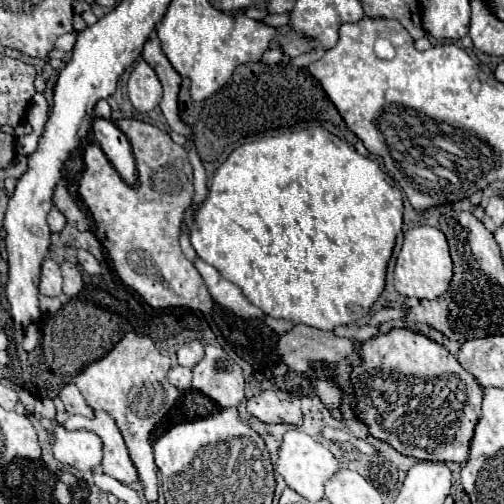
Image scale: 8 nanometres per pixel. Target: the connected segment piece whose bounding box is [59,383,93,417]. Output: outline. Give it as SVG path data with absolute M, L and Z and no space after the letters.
M69 383L61 389L59 393L65 409L69 415L85 415L85 417L93 417L93 409L85 403L83 395L79 393L79 389L75 387L75 383Z

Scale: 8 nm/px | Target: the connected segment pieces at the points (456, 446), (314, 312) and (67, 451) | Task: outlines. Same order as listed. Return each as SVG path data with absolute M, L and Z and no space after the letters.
M393 329L387 335L379 335L359 347L361 365L353 369L351 379L355 383L355 395L359 397L359 419L369 425L373 437L387 441L399 453L425 459L425 461L455 461L465 463L469 457L469 441L481 415L481 393L475 377L467 373L459 361L439 343L429 341L411 329Z
M317 127L315 131L297 131L297 133L287 133L279 137L265 137L261 141L253 141L237 147L213 175L209 195L203 207L199 209L195 227L191 231L191 243L197 255L205 263L213 265L227 281L237 285L245 293L245 297L255 307L259 307L265 315L331 331L339 325L351 325L363 319L373 307L373 303L377 301L377 297L381 295L385 287L385 269L395 245L395 235L401 231L401 219L403 219L403 195L397 187L391 187L381 167L369 157L359 155L355 147L349 145L347 141L341 141L339 137L325 131L323 127Z
M61 425L55 429L57 441L53 445L53 455L61 465L93 471L101 465L103 443L93 431L65 431Z

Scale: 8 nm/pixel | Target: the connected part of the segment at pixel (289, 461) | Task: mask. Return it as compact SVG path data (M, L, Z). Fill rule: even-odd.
M289 429L283 435L281 447L279 447L279 455L275 461L275 471L285 479L285 483L297 491L301 497L309 499L309 501L319 501L323 499L323 489L325 489L325 481L339 469L337 459L331 455L331 451L321 445L319 441L315 441L311 435L299 431L299 429Z

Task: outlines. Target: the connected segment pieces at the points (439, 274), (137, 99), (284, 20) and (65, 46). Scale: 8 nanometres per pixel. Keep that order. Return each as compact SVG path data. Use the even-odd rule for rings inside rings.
M425 225L409 229L405 233L405 241L395 263L395 289L403 297L437 299L449 289L451 277L453 277L453 261L443 231Z
M139 61L135 65L135 69L129 75L129 83L127 83L127 95L129 101L133 103L133 107L141 113L151 111L159 105L161 101L161 83L155 75L155 71L145 63Z
M285 13L285 15L267 15L265 19L261 19L265 25L271 25L271 27L275 27L275 29L285 29L287 25L289 25L289 15Z
M77 31L65 33L65 35L61 35L61 37L57 39L55 47L57 47L57 49L63 49L63 51L71 51L73 45L75 45L75 39L77 39Z

